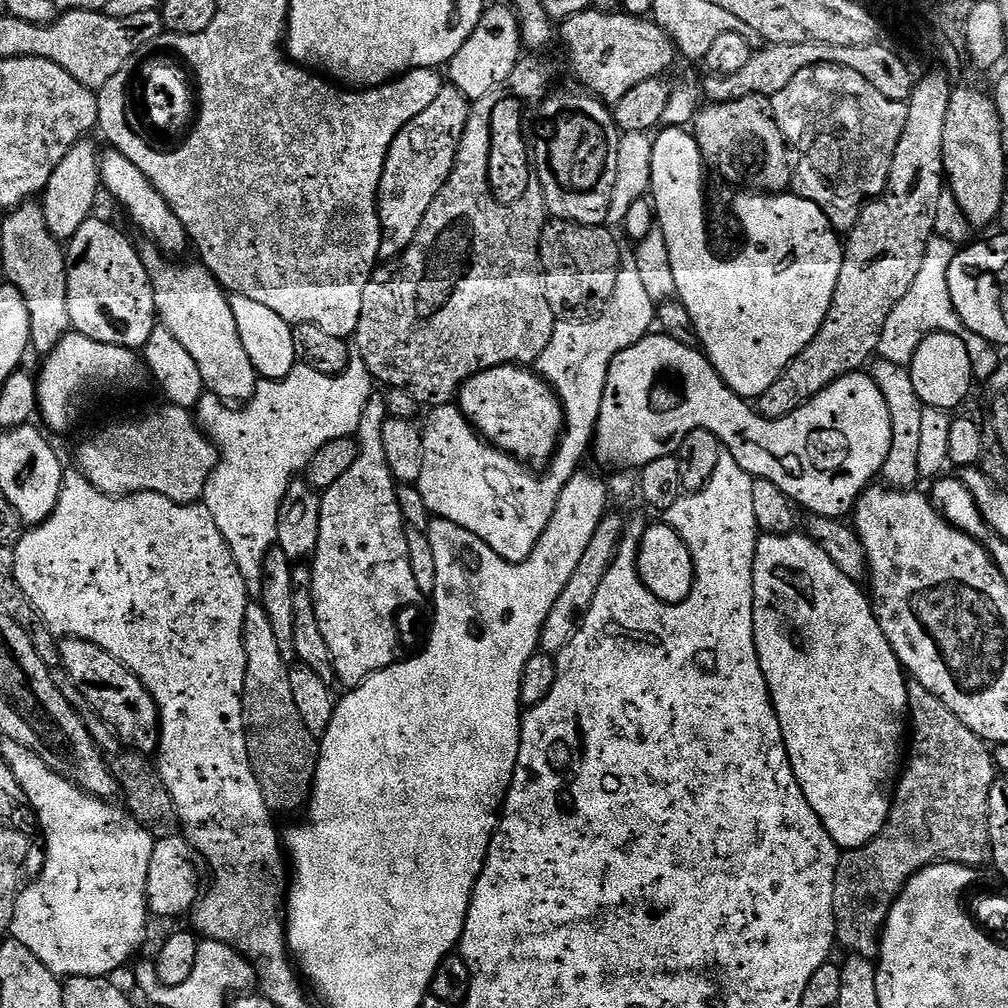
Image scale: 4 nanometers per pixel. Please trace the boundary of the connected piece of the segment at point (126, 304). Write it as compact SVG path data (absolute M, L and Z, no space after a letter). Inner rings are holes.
M90 218L86 222L82 222L82 226L78 226L78 230L73 234L72 239L66 244L66 259L68 262L68 313L70 314L70 322L75 331L80 332L86 338L94 338L94 342L102 342L103 344L113 344L114 346L122 346L133 350L143 349L145 342L150 338L150 334L158 326L158 317L156 307L154 306L154 290L152 283L148 277L146 266L142 262L137 245L132 245L118 229L112 224L107 224L104 220L96 220Z

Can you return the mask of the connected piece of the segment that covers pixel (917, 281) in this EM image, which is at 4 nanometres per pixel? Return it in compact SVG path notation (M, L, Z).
M939 235L934 236L931 242L927 244L922 267L918 270L918 275L914 278L912 287L907 291L906 298L902 298L886 320L882 338L879 339L877 355L888 362L894 362L895 365L909 367L914 354L916 354L917 346L929 334L934 332L952 333L964 339L968 354L970 354L973 379L988 382L997 372L1002 356L995 345L989 343L980 335L965 329L964 323L961 322L954 310L953 302L950 300L948 278L950 264L956 257L957 251L958 248L954 242Z

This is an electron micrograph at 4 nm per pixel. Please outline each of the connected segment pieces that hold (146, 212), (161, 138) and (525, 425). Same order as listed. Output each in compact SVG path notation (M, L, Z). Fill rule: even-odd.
M107 147L100 155L100 178L105 191L112 194L131 220L148 236L146 238L156 244L165 255L178 256L185 248L187 250L190 241L182 222L179 222L169 204L158 194L157 188L142 174L142 170L125 155Z
M151 47L142 49L129 61L129 73L124 82L124 124L145 147L158 154L170 154L184 145L197 120L200 119L197 70L186 58L159 56Z
M503 364L472 375L459 390L458 407L489 444L531 467L545 467L559 449L564 407L556 392L533 369Z

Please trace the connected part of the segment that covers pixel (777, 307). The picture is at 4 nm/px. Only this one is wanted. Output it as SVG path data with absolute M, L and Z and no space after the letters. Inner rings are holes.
M667 128L657 131L652 141L654 154L652 155L650 200L654 205L656 224L660 233L666 238L666 250L670 250L670 270L674 270L676 296L684 303L686 310L690 310L690 318L694 318L694 330L698 330L700 348L714 366L716 373L723 378L730 390L734 390L736 396L752 402L762 394L766 394L766 390L770 390L774 382L778 382L778 378L788 369L790 362L794 362L794 358L798 358L798 354L802 354L802 350L810 346L814 334L818 334L830 310L830 302L834 298L834 286L838 286L838 274L842 274L844 245L836 229L826 218L826 214L822 214L822 210L814 206L814 202L795 194L785 194L781 200L756 200L754 192L746 191L746 198L740 200L740 216L744 216L744 224L748 224L748 236L752 236L753 240L752 248L748 248L748 256L744 256L744 260L738 260L737 264L716 264L716 260L708 256L708 248L704 248L704 216L700 216L700 179L706 175L704 155L698 150L698 142L691 131L683 132L680 128Z

